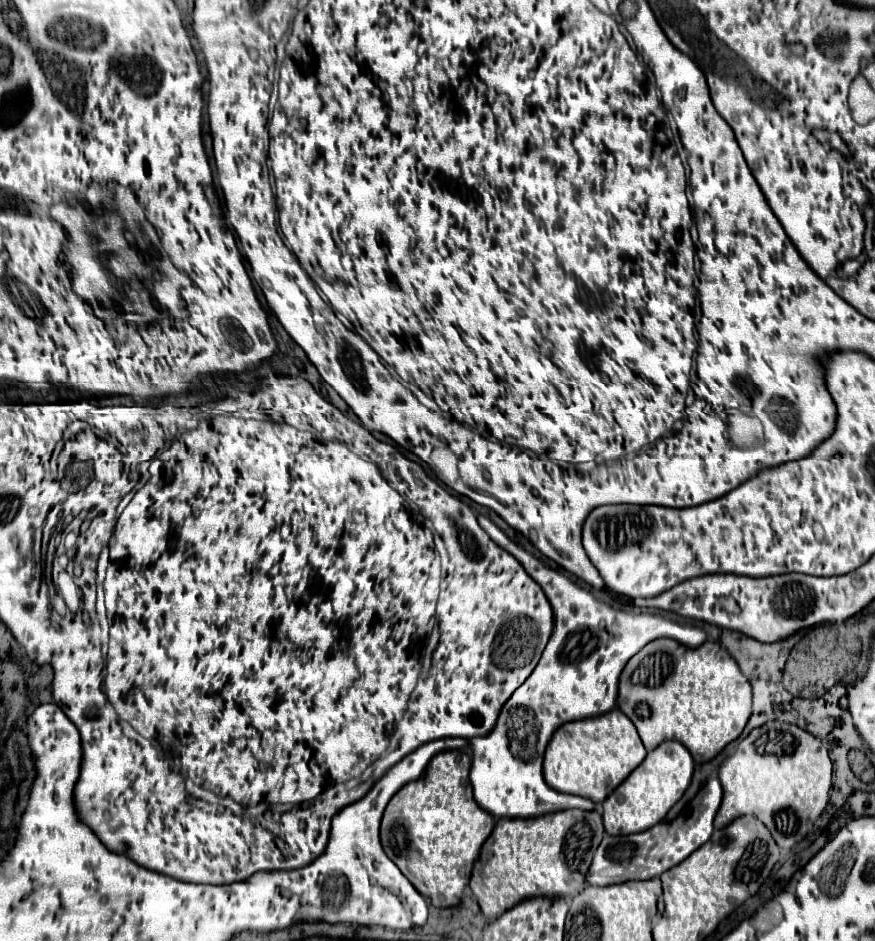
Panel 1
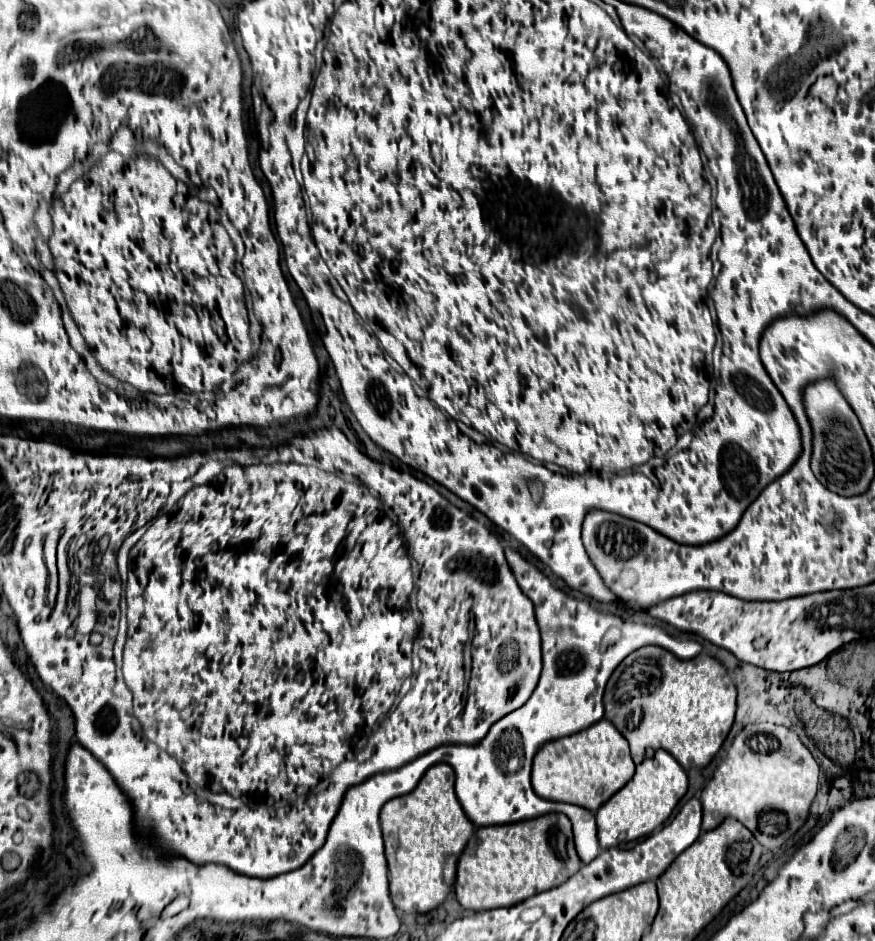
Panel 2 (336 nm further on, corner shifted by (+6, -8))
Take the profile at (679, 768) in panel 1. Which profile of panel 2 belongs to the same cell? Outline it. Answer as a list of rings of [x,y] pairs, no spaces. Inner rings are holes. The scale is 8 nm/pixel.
[[[657,750],[655,756],[643,760],[637,766],[635,776],[617,794],[613,794],[609,802],[605,802],[597,810],[595,816],[601,848],[617,846],[619,842],[637,840],[655,832],[671,816],[671,812],[675,810],[677,802],[683,798],[685,792],[687,792],[685,770],[681,768],[681,764],[677,764],[677,760],[673,760],[673,756],[669,756],[669,752]]]

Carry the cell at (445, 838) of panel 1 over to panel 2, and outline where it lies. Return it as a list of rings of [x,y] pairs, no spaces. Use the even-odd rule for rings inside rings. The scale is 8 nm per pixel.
[[[449,764],[431,766],[417,788],[381,808],[381,830],[389,864],[393,904],[407,914],[427,914],[443,904],[457,874],[459,852],[475,832],[455,796],[455,772]]]

